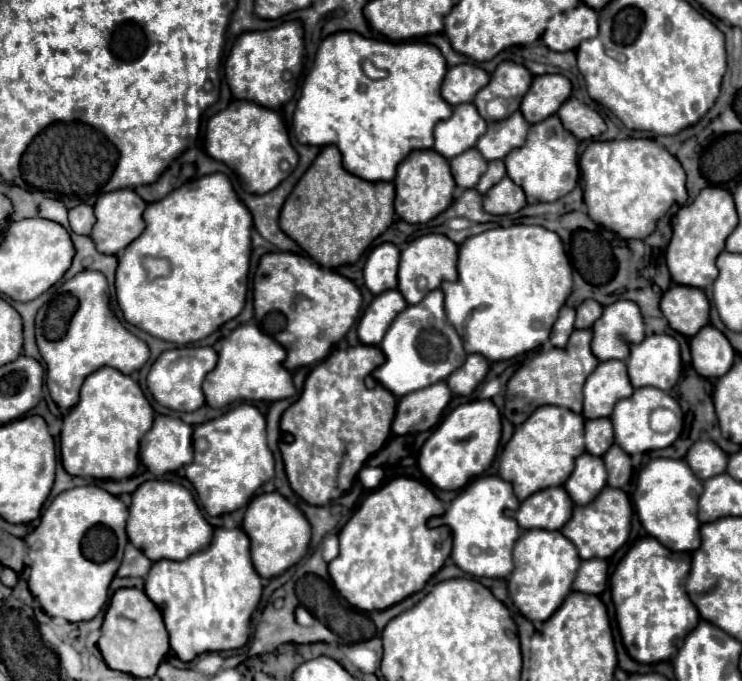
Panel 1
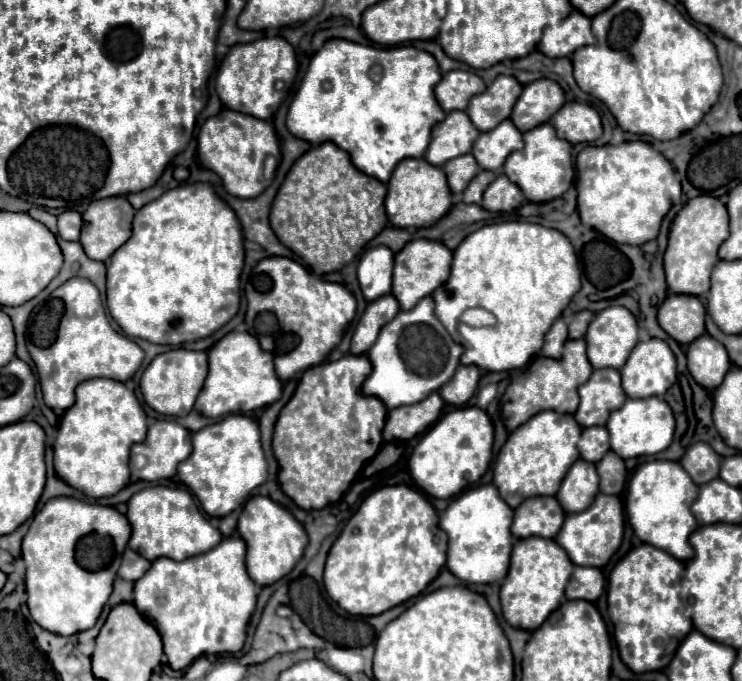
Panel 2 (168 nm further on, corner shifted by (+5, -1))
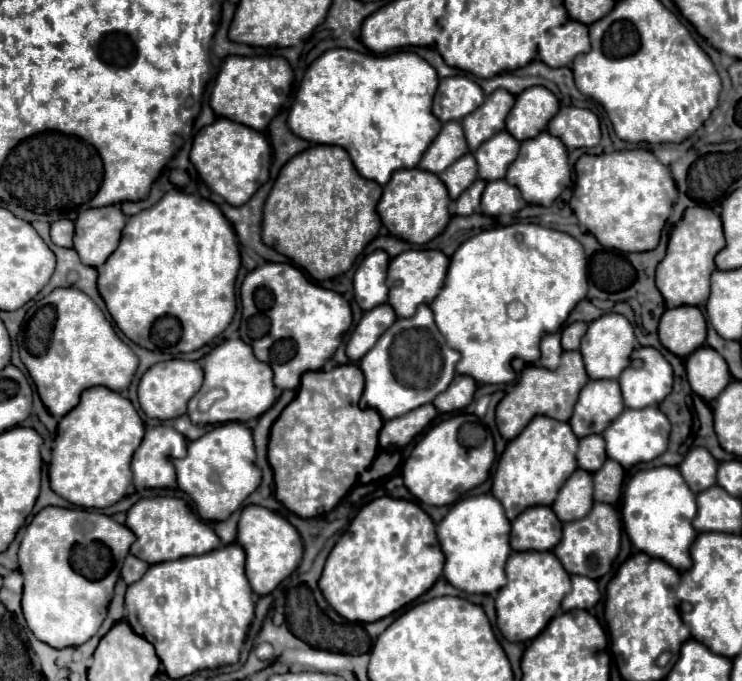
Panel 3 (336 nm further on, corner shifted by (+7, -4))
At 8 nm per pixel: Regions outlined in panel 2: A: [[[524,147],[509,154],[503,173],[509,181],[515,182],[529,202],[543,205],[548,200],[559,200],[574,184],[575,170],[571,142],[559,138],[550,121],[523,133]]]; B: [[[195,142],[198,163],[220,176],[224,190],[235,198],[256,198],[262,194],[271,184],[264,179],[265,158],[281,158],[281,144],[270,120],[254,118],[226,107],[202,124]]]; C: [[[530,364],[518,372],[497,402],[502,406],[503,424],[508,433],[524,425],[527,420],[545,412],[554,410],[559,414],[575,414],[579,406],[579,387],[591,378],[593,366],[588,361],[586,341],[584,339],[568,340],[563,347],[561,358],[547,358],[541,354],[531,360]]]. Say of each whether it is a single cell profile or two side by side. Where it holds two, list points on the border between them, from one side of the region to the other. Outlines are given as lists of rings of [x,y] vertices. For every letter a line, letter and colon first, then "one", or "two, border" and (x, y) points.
A: one
B: one
C: one

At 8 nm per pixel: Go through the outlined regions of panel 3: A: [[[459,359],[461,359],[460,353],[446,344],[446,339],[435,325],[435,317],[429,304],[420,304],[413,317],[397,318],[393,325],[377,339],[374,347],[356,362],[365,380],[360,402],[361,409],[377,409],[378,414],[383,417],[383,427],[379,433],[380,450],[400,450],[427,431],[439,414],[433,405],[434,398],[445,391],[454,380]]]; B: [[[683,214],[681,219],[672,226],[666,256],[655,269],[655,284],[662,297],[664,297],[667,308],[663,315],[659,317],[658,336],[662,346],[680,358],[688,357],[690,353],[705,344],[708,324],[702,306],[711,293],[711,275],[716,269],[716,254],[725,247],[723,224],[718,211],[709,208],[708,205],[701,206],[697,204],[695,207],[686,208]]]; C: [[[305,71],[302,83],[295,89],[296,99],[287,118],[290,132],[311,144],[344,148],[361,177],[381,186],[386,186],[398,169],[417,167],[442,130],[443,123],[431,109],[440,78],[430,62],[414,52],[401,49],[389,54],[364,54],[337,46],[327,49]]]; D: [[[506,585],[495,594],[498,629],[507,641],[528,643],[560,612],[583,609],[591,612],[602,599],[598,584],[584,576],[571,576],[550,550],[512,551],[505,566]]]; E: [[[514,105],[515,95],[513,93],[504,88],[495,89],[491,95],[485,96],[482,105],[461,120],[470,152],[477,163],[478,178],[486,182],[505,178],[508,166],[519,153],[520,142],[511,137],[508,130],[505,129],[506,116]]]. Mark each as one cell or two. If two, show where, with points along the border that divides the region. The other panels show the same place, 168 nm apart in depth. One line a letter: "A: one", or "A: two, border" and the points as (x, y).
A: two, border (432, 402), (420, 404), (393, 419), (383, 420)
B: two, border (701, 307), (698, 305), (680, 304), (667, 308)
C: one
D: two, border (571, 576), (570, 589), (561, 600), (561, 611)
E: two, border (504, 129), (499, 130), (484, 140), (473, 153)

